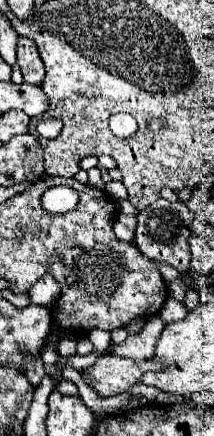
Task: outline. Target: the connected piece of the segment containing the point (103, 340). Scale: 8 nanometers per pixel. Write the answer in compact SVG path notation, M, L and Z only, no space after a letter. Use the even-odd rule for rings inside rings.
M91 329L87 334L87 337L94 346L93 350L99 353L99 357L101 357L101 353L103 353L107 345L111 342L110 332L103 331L103 329Z

